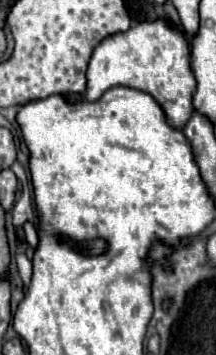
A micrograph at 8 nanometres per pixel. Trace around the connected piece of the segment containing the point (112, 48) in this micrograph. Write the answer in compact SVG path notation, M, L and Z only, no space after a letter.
M163 18L155 22L133 24L127 32L105 38L89 60L85 100L99 100L109 88L127 86L147 92L163 108L167 124L175 130L183 130L193 114L193 92L195 76L189 62L189 44L183 30L171 30Z

